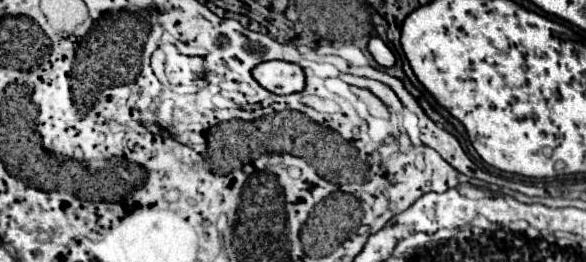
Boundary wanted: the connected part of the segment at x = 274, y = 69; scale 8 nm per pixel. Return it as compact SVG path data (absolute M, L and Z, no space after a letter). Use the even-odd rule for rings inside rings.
M265 61L253 69L253 77L275 95L291 95L305 89L303 67L289 61Z

